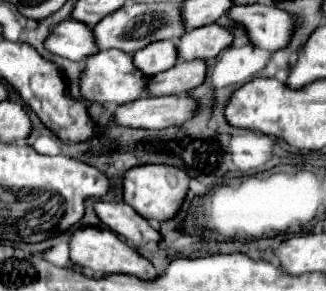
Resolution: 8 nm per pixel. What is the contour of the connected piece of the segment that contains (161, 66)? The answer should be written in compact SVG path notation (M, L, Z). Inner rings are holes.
M172 40L152 42L146 48L134 52L134 66L146 76L164 72L176 64L176 44Z

